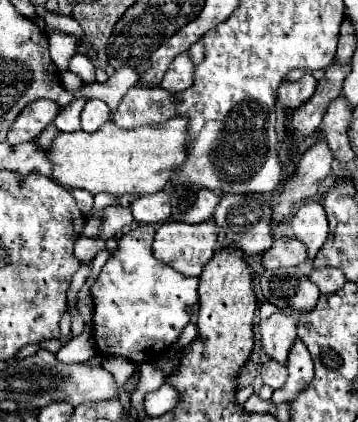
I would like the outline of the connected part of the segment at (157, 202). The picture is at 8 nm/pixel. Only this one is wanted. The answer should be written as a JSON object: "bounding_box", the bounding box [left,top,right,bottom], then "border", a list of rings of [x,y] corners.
{"bounding_box":[131,191,171,223],"border":[[[159,191],[153,195],[141,195],[133,205],[131,205],[133,217],[137,223],[165,223],[171,215],[171,203],[169,203],[169,193]]]}

